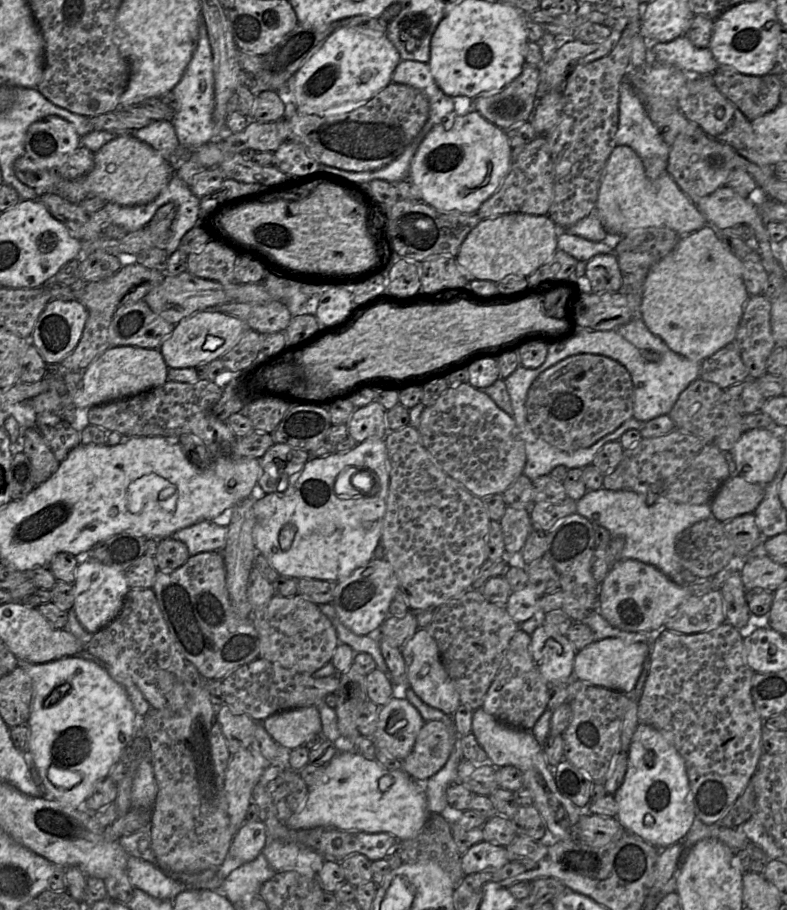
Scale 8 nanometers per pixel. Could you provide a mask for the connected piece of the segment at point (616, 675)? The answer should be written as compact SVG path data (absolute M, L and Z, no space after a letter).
M618 638L594 641L576 652L573 678L621 693L631 693L641 675L645 660L650 658L650 646L651 643L647 642L627 644Z

